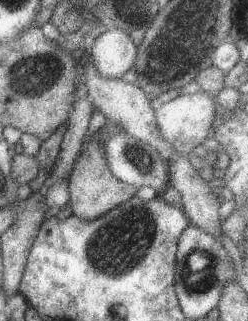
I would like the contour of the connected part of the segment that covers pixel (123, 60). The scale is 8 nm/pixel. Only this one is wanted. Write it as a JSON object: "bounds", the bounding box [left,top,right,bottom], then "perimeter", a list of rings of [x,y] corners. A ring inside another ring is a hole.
{"bounds":[87,28,138,79],"perimeter":[[[112,28],[98,34],[87,51],[100,77],[119,79],[134,67],[138,49],[124,30]]]}

